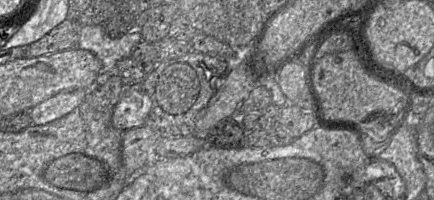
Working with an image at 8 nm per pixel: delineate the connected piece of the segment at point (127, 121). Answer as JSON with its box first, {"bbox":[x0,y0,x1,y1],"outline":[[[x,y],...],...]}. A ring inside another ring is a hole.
{"bbox":[111,87,151,131],"outline":[[[125,87],[114,106],[111,124],[120,131],[145,125],[151,109],[151,99],[140,87]]]}

